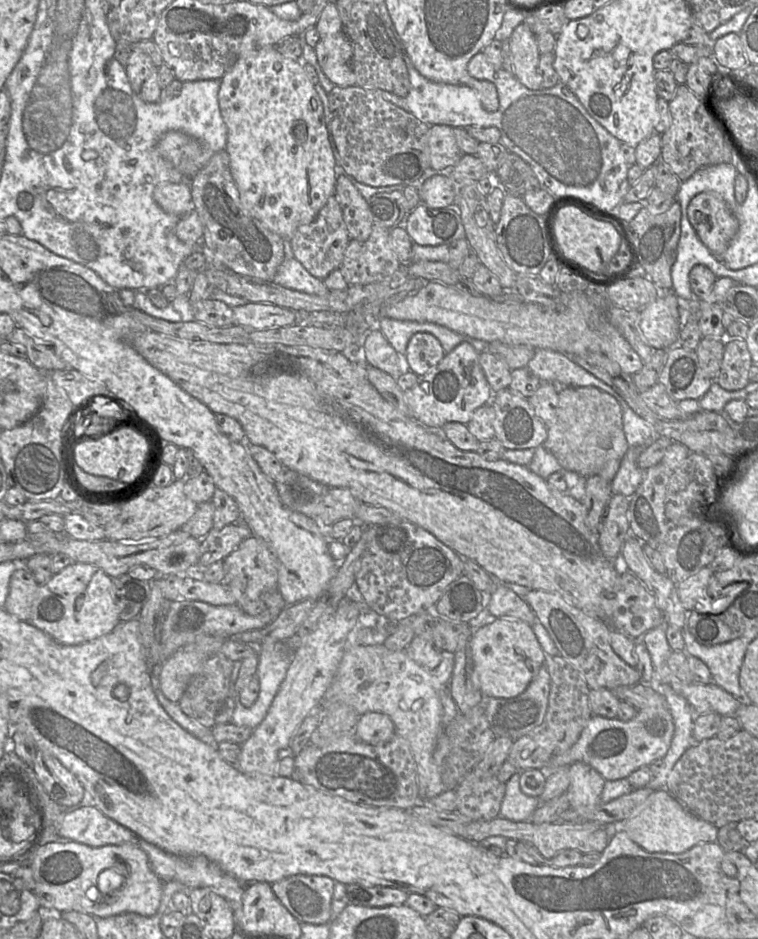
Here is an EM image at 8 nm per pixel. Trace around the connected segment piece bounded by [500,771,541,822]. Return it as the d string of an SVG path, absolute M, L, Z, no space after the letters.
M522 771L515 773L506 783L506 791L500 808L500 816L515 822L529 820L541 805L539 797L528 796L520 788Z

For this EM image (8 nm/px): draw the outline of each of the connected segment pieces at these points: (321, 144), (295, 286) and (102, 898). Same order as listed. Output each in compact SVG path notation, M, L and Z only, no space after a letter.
M267 46L254 55L240 58L222 77L220 80L218 101L220 112L228 131L225 149L229 154L231 174L237 186L242 205L253 218L259 220L266 228L278 234L285 241L289 241L298 227L310 224L315 219L328 199L335 193L337 180L335 159L328 140L323 105L315 91L314 85L309 80L304 67L299 62L286 58L274 46Z
M292 255L279 266L272 282L282 287L312 295L325 295L329 289L323 280L312 276Z
M75 841L49 842L31 853L34 894L41 907L77 911L101 918L122 913L154 915L163 882L151 870L147 854L131 843L91 847Z

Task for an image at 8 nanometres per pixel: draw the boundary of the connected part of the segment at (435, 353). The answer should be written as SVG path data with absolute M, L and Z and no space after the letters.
M428 332L415 333L405 353L410 371L417 376L423 376L434 368L445 354L439 340Z

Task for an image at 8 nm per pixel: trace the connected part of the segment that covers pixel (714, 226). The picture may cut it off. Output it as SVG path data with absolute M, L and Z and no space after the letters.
M702 192L690 201L687 209L688 219L703 244L722 261L731 240L738 231L738 220L720 195Z

